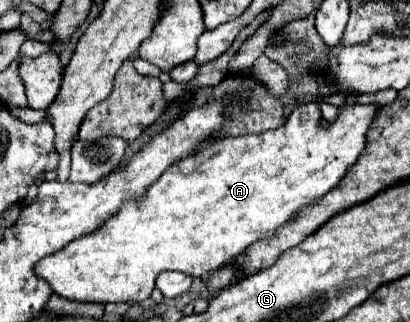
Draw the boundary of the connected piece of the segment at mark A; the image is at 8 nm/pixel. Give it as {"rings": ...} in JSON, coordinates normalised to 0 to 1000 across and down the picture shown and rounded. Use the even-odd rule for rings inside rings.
{"rings":[[[773,320],[724,326],[695,394],[646,407],[632,419],[539,425],[505,444],[485,475],[471,475],[422,519],[412,519],[359,612],[339,630],[305,630],[295,655],[266,680],[246,711],[173,748],[149,780],[115,792],[85,823],[85,848],[105,860],[124,898],[173,935],[207,941],[344,941],[363,929],[378,898],[378,860],[393,842],[441,842],[466,860],[505,860],[510,848],[563,823],[607,761],[651,742],[710,693],[729,649],[778,624],[851,537],[895,450],[895,407],[924,351],[924,326],[841,320],[812,388],[788,388],[788,357]]]}

